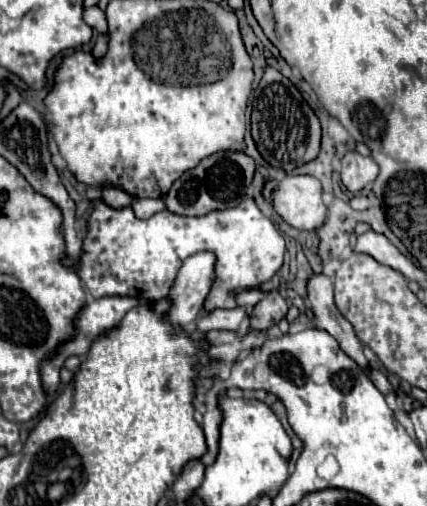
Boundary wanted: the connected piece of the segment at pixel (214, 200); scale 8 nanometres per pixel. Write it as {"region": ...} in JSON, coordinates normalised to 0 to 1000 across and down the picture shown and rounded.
{"region":[[[513,298],[489,310],[480,310],[457,334],[433,338],[396,374],[386,385],[386,405],[400,421],[415,425],[480,425],[499,413],[532,413],[560,405],[560,397],[574,385],[578,366],[593,358],[597,346],[597,318],[555,298]]]}

